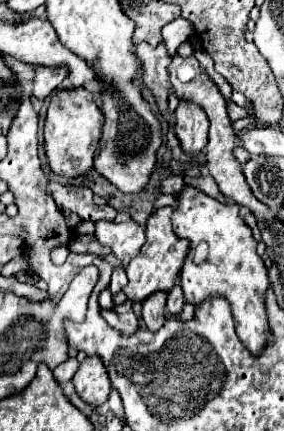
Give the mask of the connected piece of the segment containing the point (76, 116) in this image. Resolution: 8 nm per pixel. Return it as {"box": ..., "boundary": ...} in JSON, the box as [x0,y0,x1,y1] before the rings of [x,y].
{"box":[45,87,103,179],"boundary":[[[85,87],[63,89],[51,97],[47,119],[45,119],[45,151],[51,171],[67,179],[79,177],[93,167],[93,155],[101,137],[103,113],[93,101],[93,93]]]}

